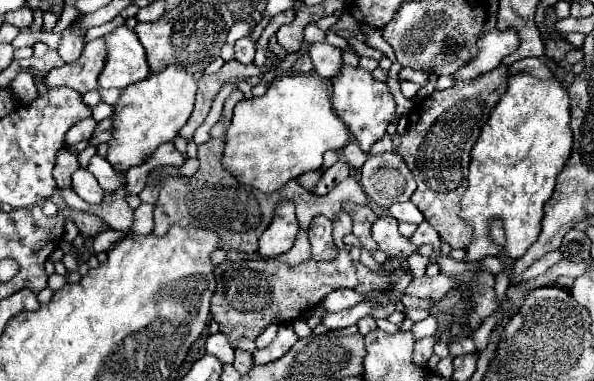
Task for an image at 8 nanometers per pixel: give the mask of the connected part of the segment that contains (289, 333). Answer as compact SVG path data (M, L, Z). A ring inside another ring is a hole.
M291 323L281 325L275 341L273 341L269 347L265 347L265 349L257 349L257 351L255 351L255 365L257 365L257 363L269 363L271 359L283 357L297 339L299 339L299 337L297 337L297 333L293 331L293 325L291 325Z

